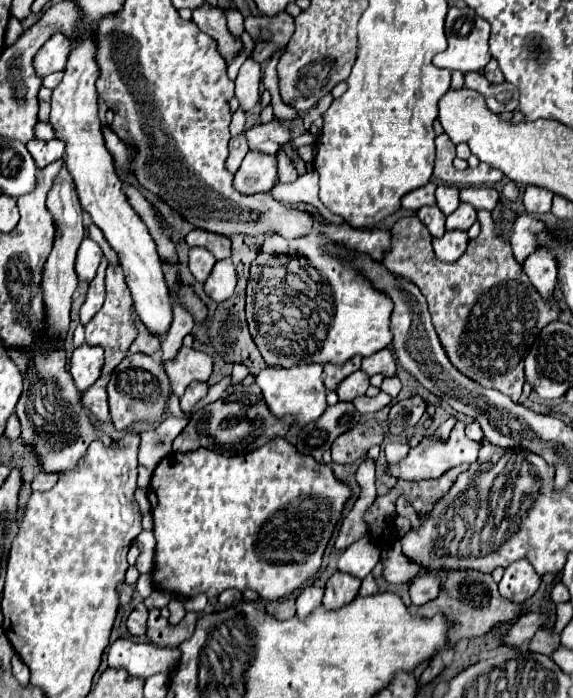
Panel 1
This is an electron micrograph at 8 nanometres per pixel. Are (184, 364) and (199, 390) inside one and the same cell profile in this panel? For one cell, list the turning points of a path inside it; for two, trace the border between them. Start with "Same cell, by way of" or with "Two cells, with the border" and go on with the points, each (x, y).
Two cells, with the border (180, 398), (184, 395), (186, 388), (188, 388), (188, 386), (192, 382), (207, 382)

